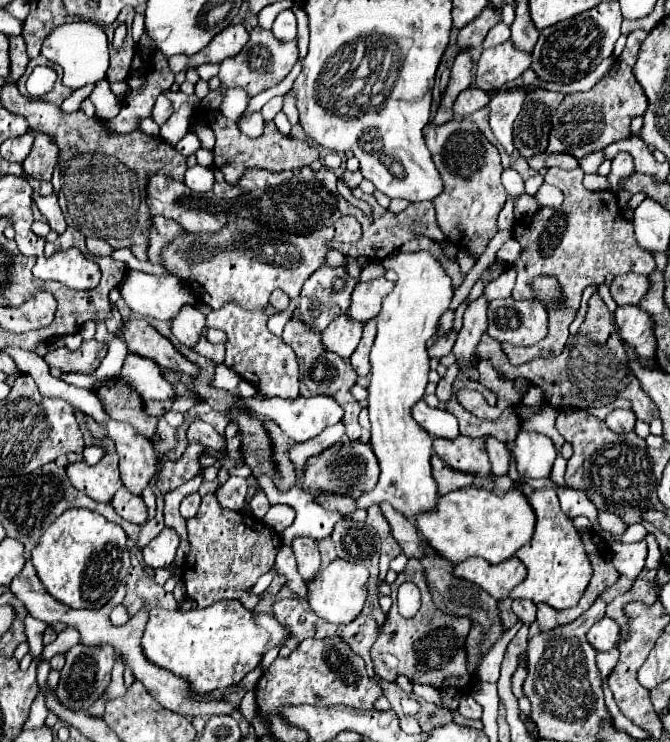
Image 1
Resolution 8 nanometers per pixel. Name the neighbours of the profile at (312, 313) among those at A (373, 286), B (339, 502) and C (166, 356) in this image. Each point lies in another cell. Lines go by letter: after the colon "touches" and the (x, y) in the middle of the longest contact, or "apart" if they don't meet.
A: touches (350, 297)
B: apart
C: apart

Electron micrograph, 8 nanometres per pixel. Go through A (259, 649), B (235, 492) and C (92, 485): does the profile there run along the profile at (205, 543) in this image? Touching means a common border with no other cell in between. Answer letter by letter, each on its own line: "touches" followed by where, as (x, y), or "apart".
A: touches (227, 599)
B: touches (222, 505)
C: apart

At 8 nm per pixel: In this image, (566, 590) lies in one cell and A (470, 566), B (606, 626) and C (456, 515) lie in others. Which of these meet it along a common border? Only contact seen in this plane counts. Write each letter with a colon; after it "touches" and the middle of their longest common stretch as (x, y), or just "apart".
A: touches (526, 574)
B: apart
C: touches (534, 524)

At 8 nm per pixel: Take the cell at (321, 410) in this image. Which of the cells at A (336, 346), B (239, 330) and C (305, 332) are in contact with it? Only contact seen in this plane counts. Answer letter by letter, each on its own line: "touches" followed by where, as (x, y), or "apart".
A: apart
B: touches (281, 397)
C: touches (327, 395)

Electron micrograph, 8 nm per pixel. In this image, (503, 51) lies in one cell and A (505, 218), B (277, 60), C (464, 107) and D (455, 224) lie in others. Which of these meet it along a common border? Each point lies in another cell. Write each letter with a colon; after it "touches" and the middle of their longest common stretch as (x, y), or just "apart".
A: apart
B: apart
C: touches (483, 90)
D: apart

